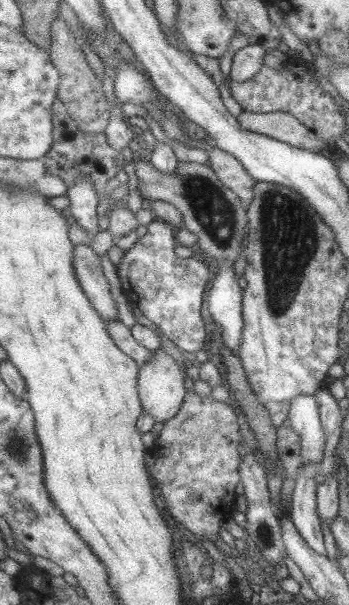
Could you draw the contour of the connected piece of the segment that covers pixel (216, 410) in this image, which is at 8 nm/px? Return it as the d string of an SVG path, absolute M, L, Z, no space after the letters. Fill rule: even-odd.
M196 391L185 397L185 404L177 412L177 416L166 421L161 428L160 435L156 436L158 457L154 467L150 470L157 483L160 501L167 510L172 522L182 524L197 538L220 536L220 527L232 517L237 500L236 486L240 484L240 426L234 408L226 403L210 397L200 397Z

